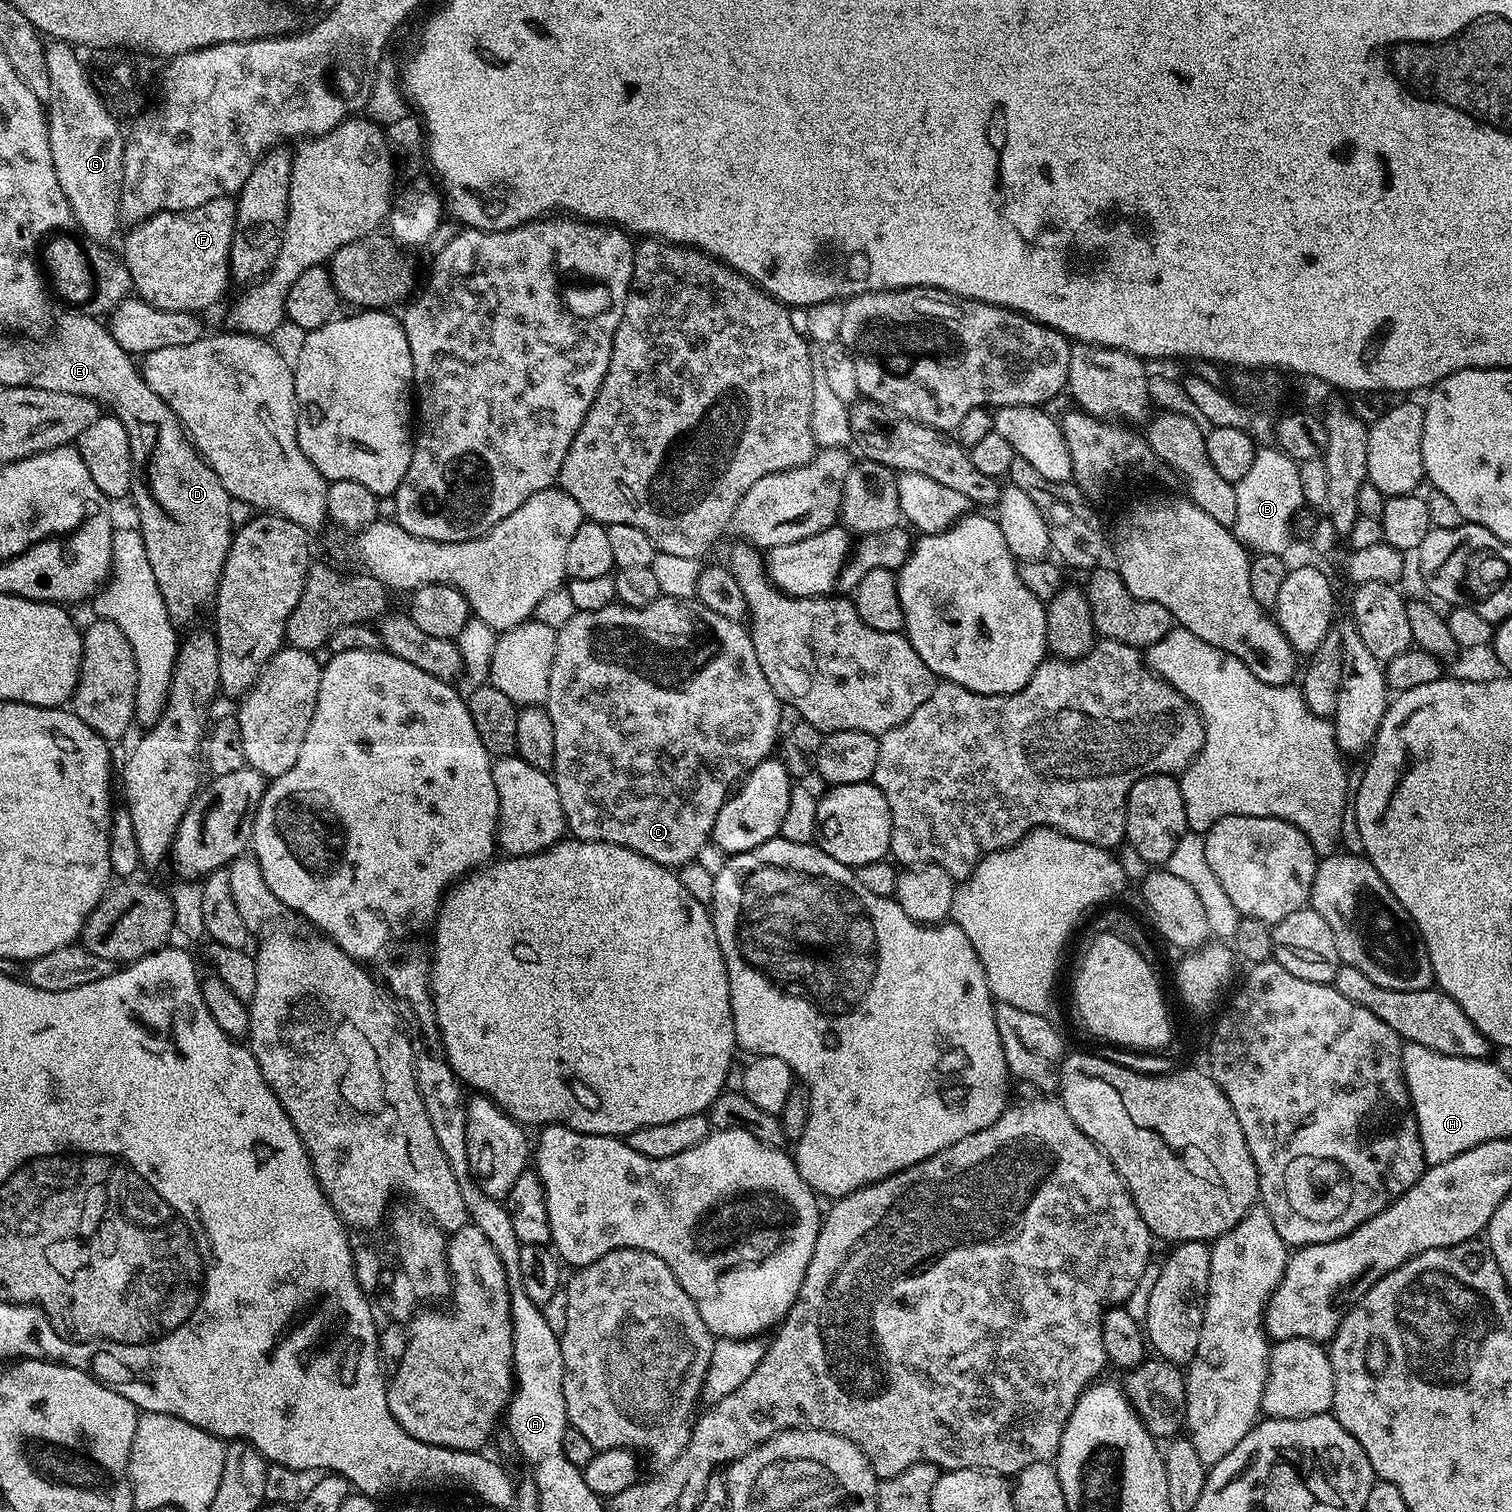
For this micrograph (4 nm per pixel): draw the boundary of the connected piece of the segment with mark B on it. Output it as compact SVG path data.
M1259 447L1250 470L1236 484L1238 514L1233 524L1233 536L1241 545L1256 554L1283 555L1290 542L1292 516L1303 507L1300 469L1278 448Z

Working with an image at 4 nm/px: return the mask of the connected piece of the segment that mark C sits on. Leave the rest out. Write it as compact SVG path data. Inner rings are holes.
M661 596L659 600L650 602L650 606L641 608L614 602L602 610L574 613L570 622L562 625L556 634L546 707L550 722L554 722L554 762L550 775L556 781L567 831L577 840L600 840L604 844L629 848L658 862L663 868L673 870L693 863L699 857L696 855L704 847L709 847L718 810L722 810L737 781L775 753L772 751L780 736L780 720L782 724L782 701L774 694L770 682L766 682L762 666L758 666L758 654L754 654L749 629L739 620L714 614L714 610L695 598L683 600L673 596Z

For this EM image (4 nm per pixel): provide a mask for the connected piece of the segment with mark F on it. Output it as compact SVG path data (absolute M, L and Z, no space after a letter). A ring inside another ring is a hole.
M232 196L214 198L185 212L159 212L135 225L124 240L122 261L133 278L135 295L167 312L203 313L203 308L216 304L230 285L228 259L232 250L232 236L236 233L236 201Z

